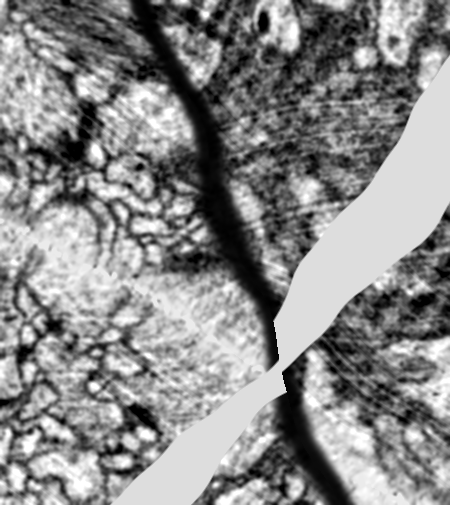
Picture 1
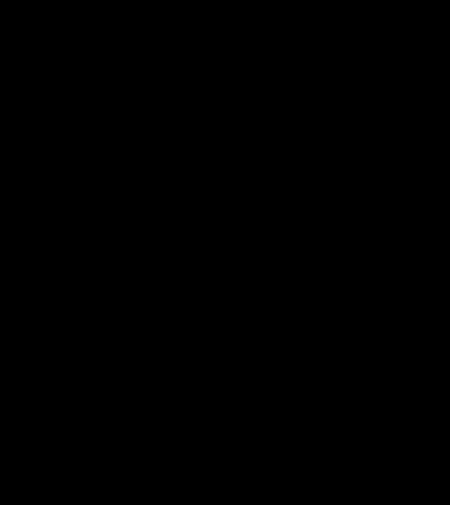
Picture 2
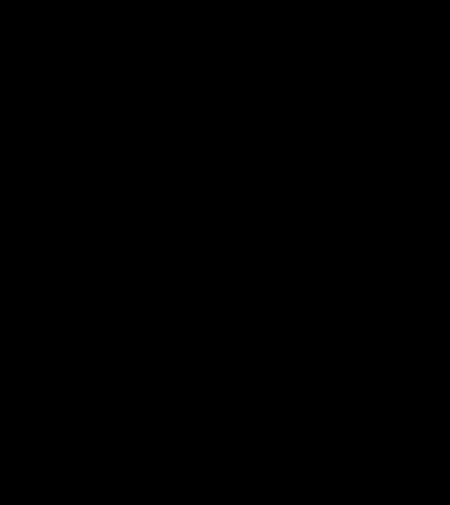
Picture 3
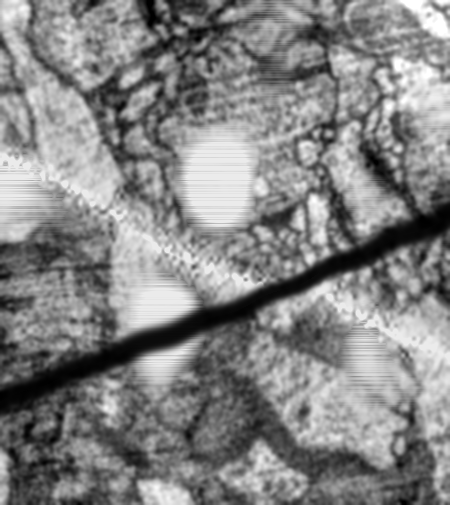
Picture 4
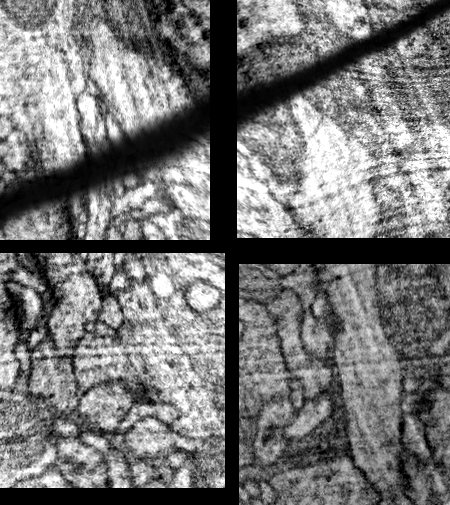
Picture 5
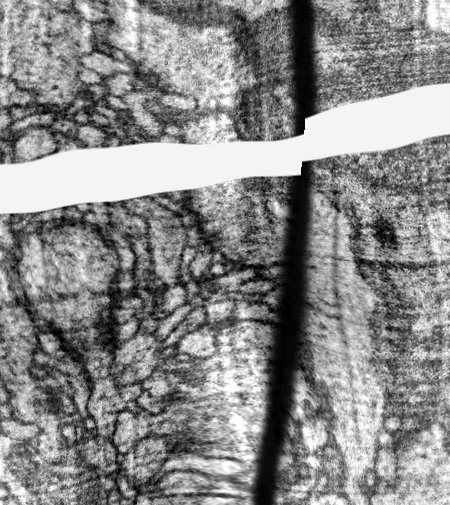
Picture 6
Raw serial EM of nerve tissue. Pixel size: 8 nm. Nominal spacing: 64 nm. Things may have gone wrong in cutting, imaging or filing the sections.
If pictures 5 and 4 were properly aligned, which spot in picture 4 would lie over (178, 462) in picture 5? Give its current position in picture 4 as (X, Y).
(234, 15)

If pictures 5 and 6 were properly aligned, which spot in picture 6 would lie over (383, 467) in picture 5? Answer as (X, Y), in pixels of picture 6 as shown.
(363, 502)

